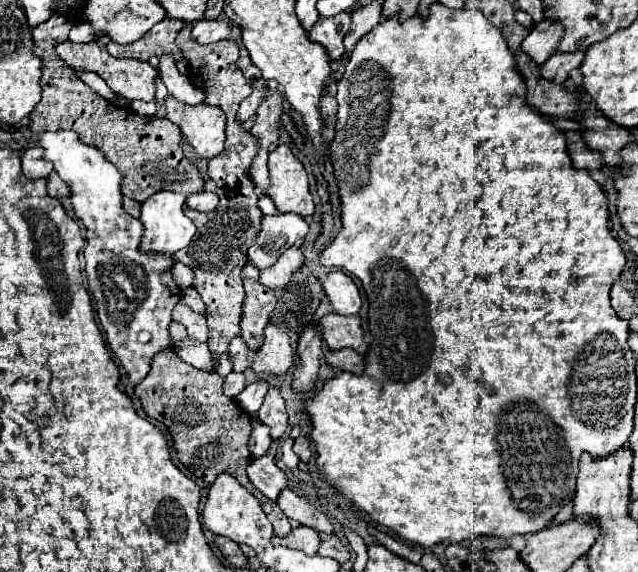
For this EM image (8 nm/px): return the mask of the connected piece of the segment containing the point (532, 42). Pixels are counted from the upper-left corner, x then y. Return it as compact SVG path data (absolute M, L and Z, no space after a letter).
M542 19L536 23L536 27L530 31L530 35L522 41L522 49L538 63L542 65L558 47L562 39L562 23Z

